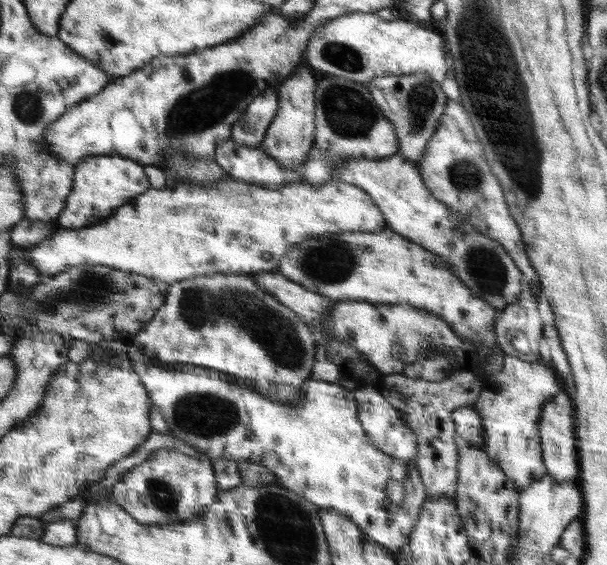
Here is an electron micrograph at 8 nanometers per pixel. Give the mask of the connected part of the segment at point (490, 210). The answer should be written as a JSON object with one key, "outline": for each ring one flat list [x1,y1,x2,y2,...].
{"outline":[[447,98,443,118,429,138,418,170,430,193,451,210,463,214,476,231,496,240,522,272,526,288,537,293,540,279,531,266,517,223,509,214,500,180,491,172,474,126,459,100]]}

